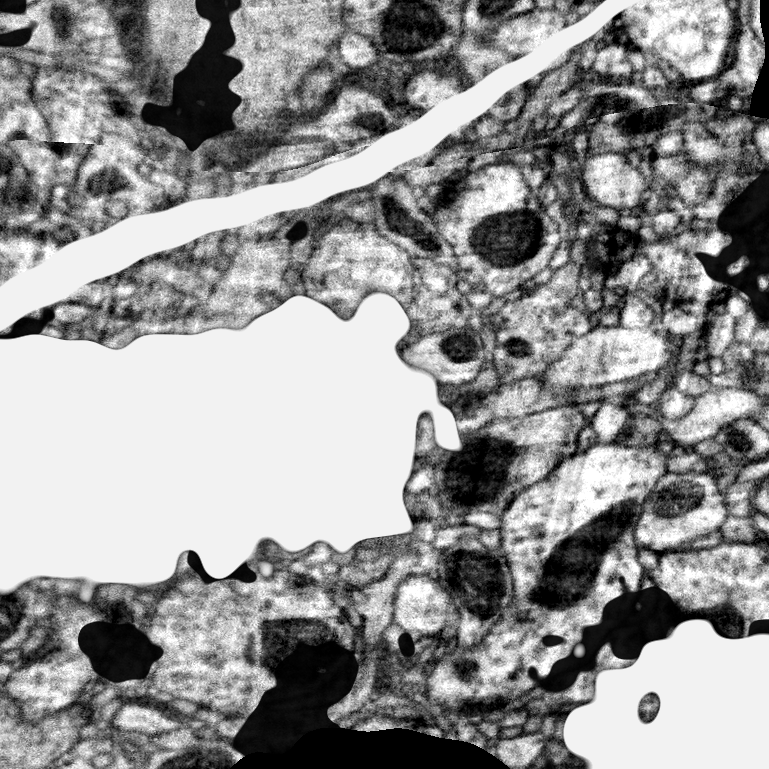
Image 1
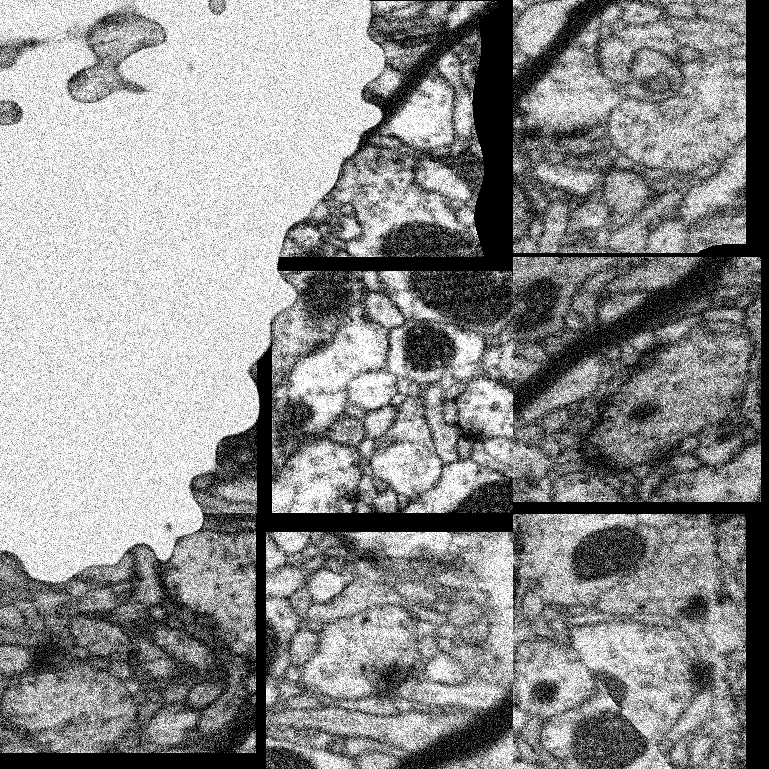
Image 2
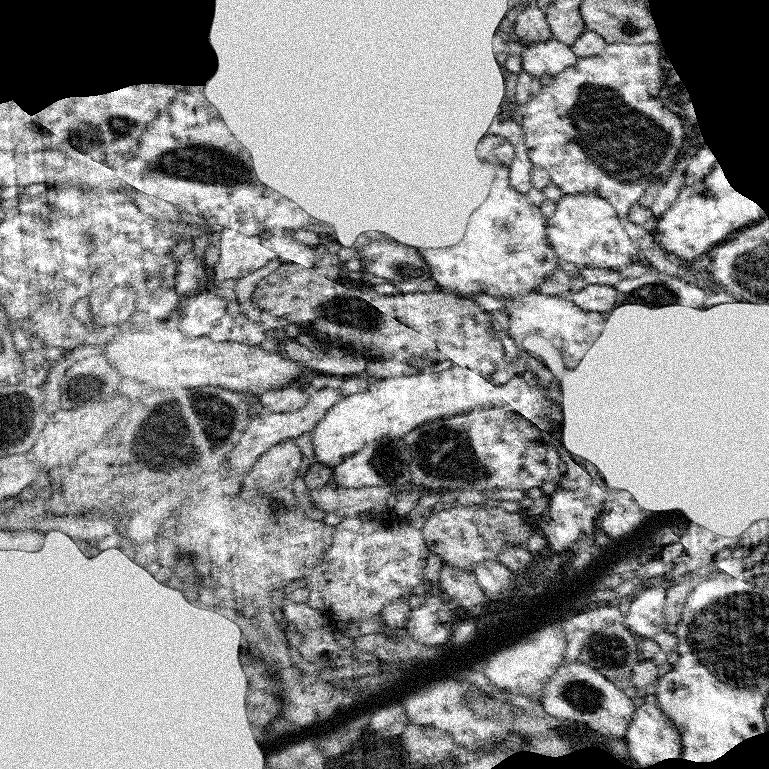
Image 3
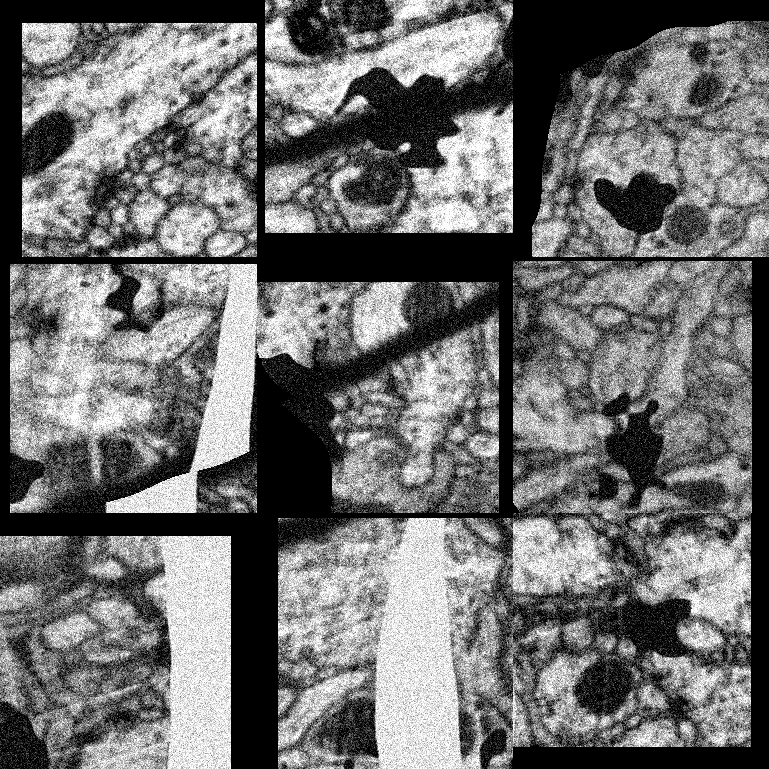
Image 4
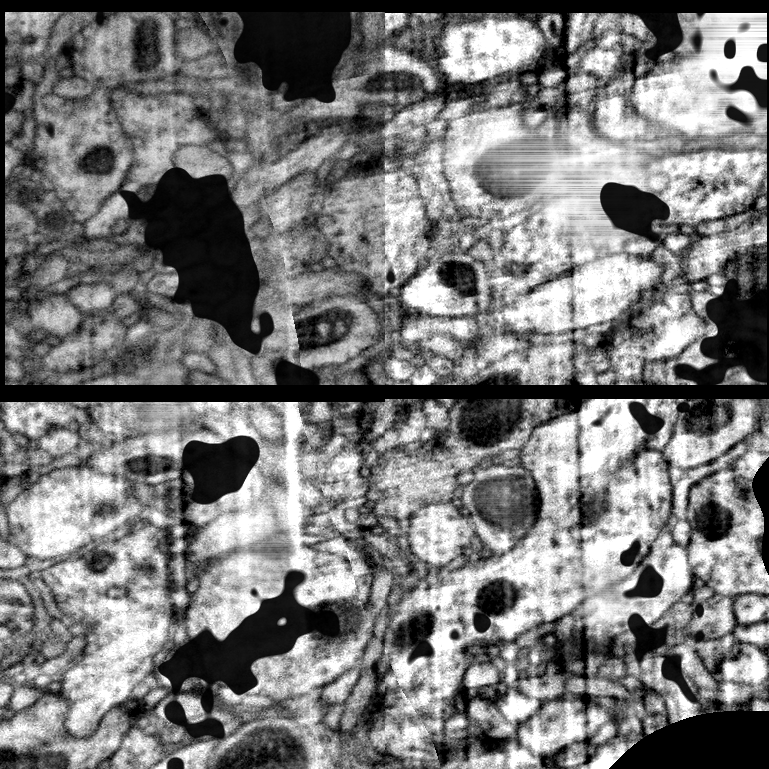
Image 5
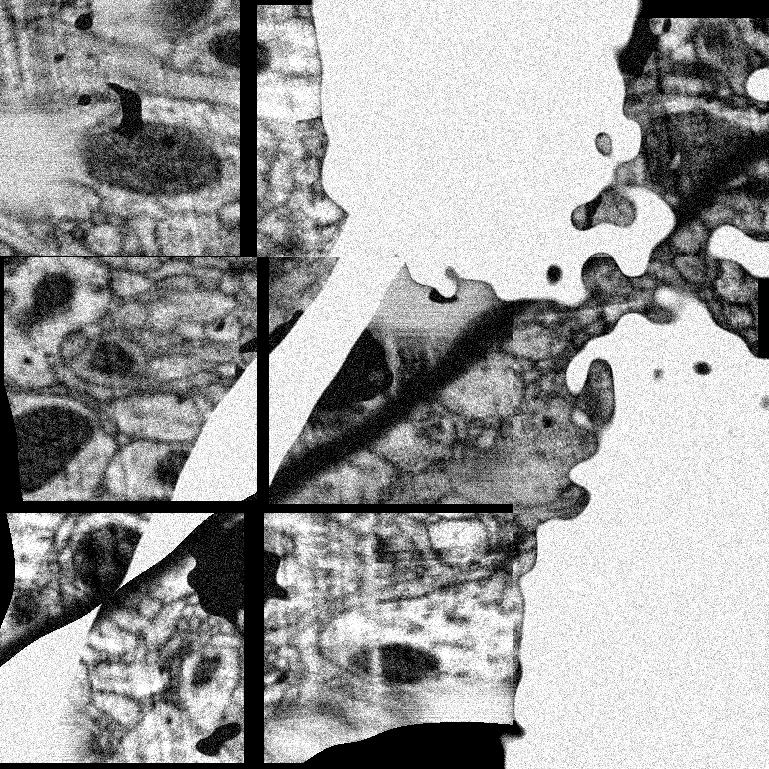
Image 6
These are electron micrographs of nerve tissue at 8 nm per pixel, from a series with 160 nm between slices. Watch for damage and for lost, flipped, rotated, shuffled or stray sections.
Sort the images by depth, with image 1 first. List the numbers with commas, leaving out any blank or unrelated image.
1, 5, 4, 3, 2, 6

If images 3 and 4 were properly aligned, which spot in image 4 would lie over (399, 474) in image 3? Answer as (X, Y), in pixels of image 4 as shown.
(301, 18)

